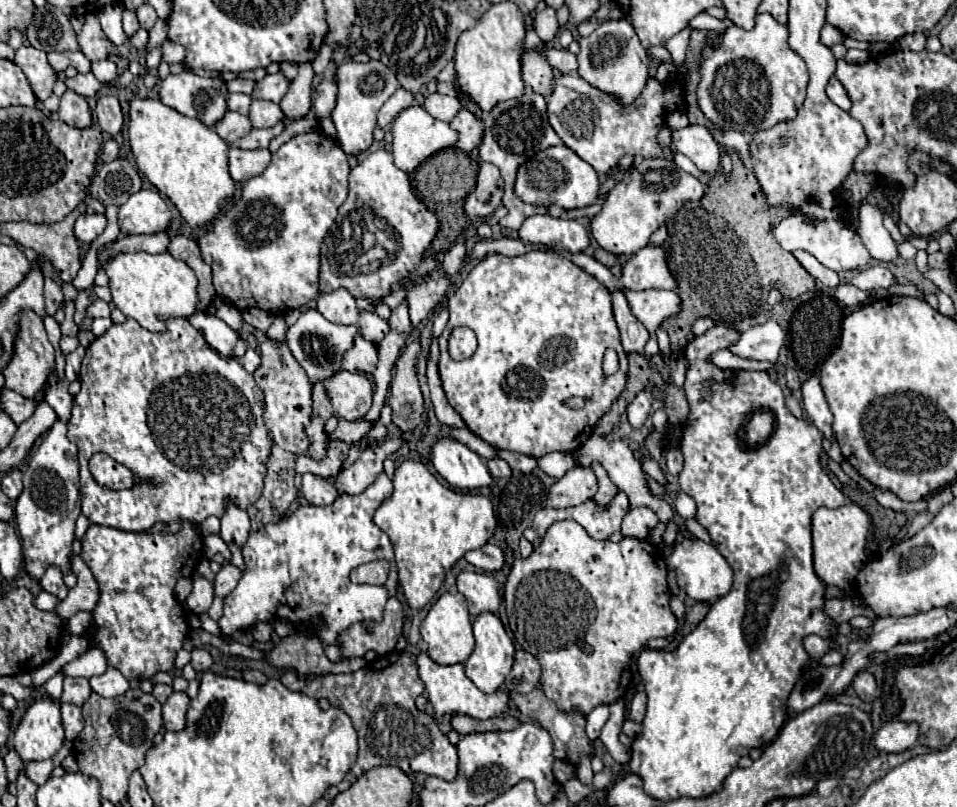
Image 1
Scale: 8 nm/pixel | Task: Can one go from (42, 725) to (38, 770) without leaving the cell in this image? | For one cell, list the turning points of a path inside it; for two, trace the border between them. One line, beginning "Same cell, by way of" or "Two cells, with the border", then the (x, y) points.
Two cells, with the border (26, 764), (31, 763), (31, 761), (40, 761), (54, 757), (61, 750), (66, 740)

